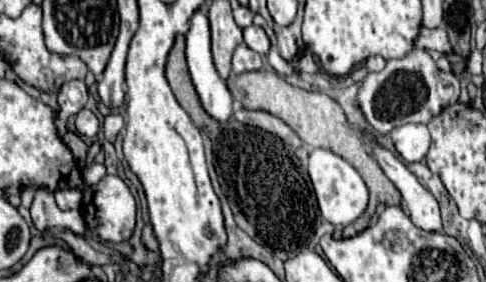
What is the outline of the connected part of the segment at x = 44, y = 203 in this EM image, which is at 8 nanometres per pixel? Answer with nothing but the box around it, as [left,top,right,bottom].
[31,187,87,235]

